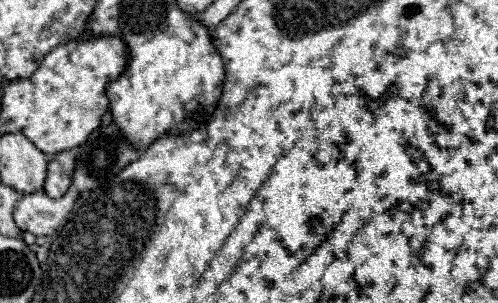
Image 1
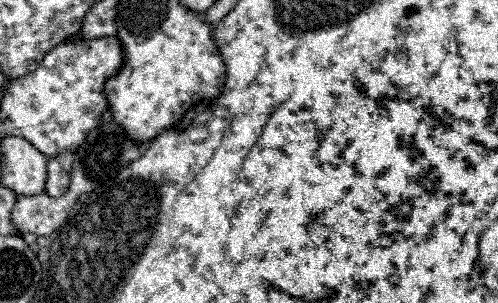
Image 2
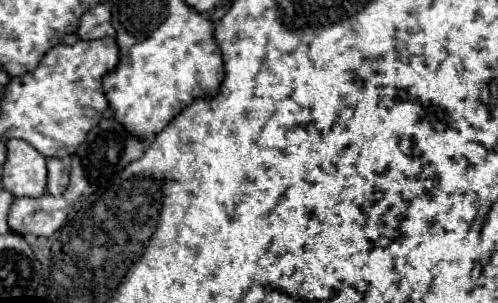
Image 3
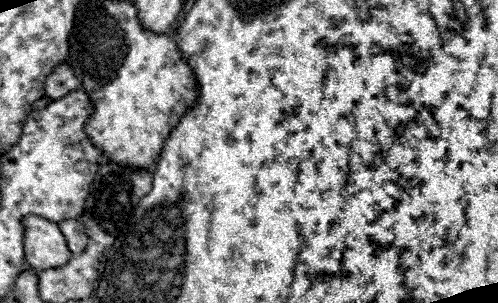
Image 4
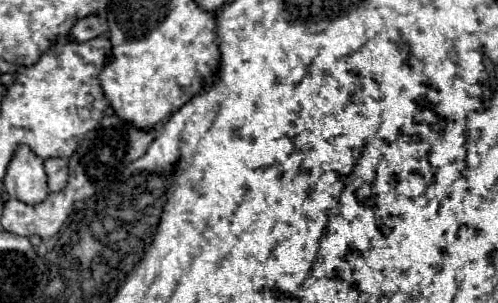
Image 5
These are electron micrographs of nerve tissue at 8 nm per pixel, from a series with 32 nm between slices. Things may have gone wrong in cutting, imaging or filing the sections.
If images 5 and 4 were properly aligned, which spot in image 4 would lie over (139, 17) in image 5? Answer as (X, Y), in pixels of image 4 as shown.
(102, 59)

